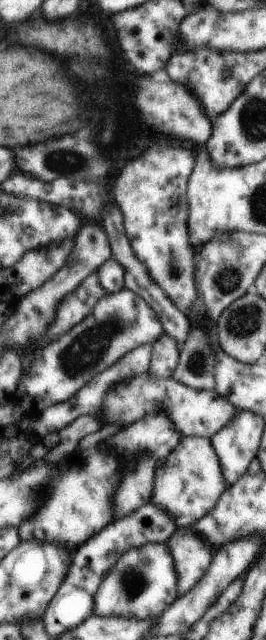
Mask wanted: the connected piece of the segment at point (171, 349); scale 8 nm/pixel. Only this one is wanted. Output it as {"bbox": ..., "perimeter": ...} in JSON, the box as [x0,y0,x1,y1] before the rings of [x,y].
{"bbox":[149,333,179,379],"perimeter":[[[168,333],[153,343],[153,352],[149,364],[149,372],[158,379],[168,379],[172,377],[179,362],[179,347]]]}

